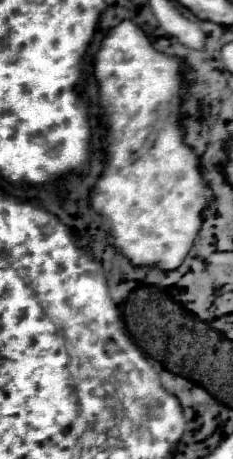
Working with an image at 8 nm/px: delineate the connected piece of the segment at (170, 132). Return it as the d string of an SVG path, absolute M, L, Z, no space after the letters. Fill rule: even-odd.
M123 20L119 26L115 26L107 38L103 40L101 44L101 50L97 54L97 62L95 62L95 78L99 80L99 94L101 94L101 108L105 112L103 120L109 124L109 142L105 144L107 148L107 170L105 174L97 180L95 184L95 190L93 190L93 198L91 198L91 204L93 208L99 212L99 214L107 214L109 216L109 226L111 226L111 232L113 232L113 238L115 238L115 244L117 248L135 264L135 266L159 266L163 270L173 270L177 268L183 258L187 256L187 252L191 250L193 246L193 240L195 240L195 234L199 234L199 226L203 226L203 206L207 206L207 202L211 202L211 198L215 198L209 182L203 182L203 174L201 174L201 158L199 154L187 146L183 142L185 138L185 128L181 124L181 112L179 112L179 90L185 88L189 82L185 78L187 74L187 66L185 66L185 60L179 58L179 56L167 56L167 54L161 54L157 52L151 42L147 40L147 36L143 34L143 30L139 26L135 26L131 20Z

